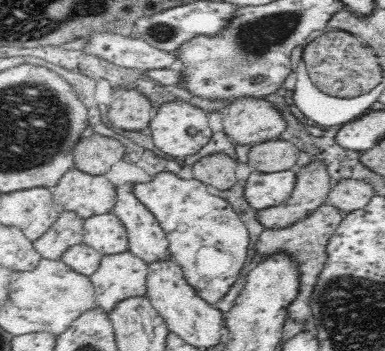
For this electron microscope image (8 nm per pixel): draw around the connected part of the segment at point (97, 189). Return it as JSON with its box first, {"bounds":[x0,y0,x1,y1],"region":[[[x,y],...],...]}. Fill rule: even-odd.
{"bounds":[50,167,117,220],"region":[[[74,167],[50,191],[60,211],[75,211],[83,220],[112,212],[117,201],[117,190],[104,175],[89,175]]]}

